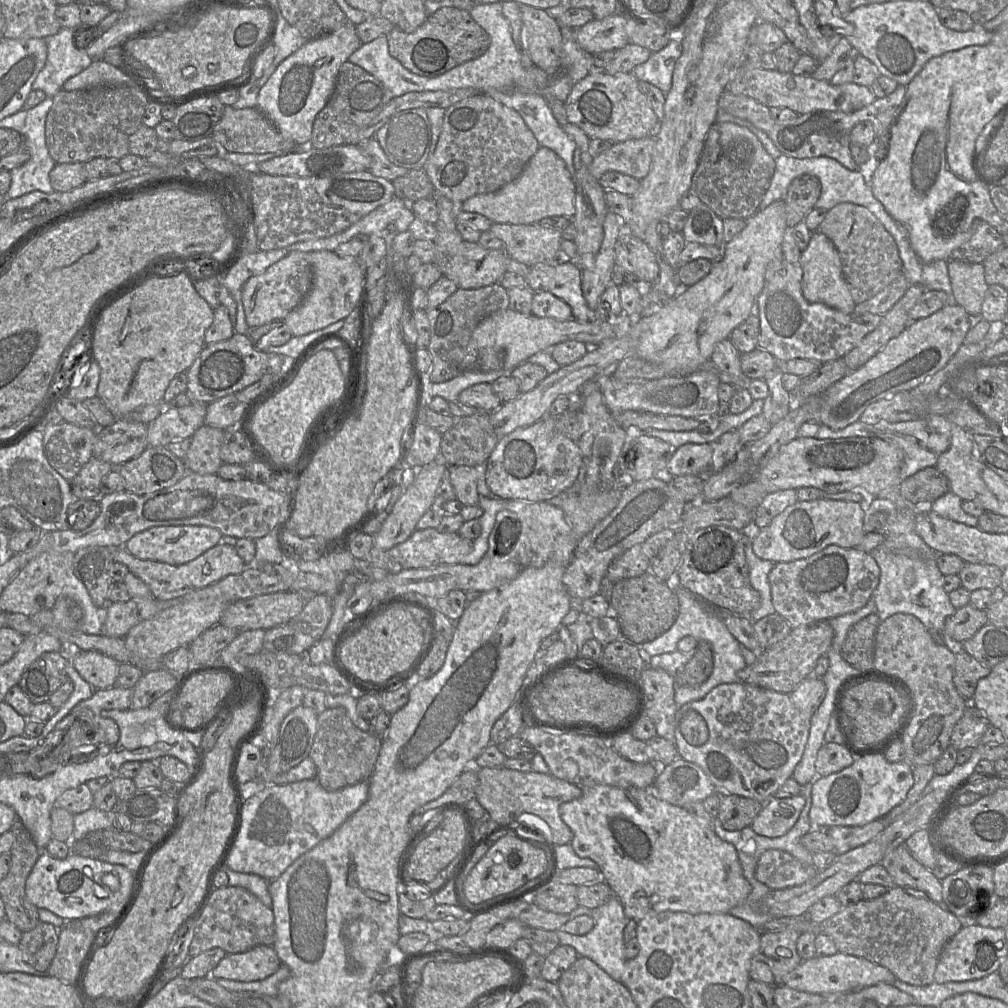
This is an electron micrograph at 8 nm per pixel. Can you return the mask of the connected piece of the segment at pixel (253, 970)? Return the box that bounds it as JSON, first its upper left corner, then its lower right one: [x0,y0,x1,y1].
[212,945,282,982]

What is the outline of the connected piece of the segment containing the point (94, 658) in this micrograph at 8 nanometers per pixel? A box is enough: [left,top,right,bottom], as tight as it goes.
[70,650,120,689]

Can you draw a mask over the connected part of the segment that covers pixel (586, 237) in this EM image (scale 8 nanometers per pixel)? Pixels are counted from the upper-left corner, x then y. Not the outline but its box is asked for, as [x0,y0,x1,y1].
[547,100,609,260]

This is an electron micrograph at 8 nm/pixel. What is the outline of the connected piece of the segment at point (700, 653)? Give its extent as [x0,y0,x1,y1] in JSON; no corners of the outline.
[675,641,713,687]

